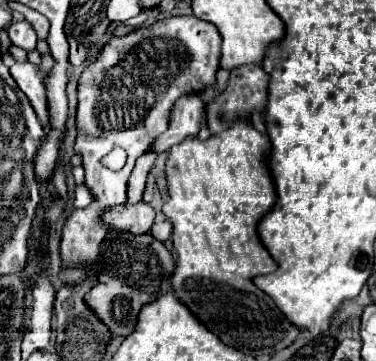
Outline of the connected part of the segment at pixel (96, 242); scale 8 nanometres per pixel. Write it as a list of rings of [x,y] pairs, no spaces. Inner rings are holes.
[[[176,16],[176,18],[166,18],[160,20],[148,28],[138,28],[126,36],[112,36],[98,60],[94,64],[90,64],[84,74],[80,76],[78,82],[78,138],[76,138],[76,152],[82,154],[82,166],[86,170],[86,180],[84,184],[92,190],[92,194],[96,196],[96,202],[92,202],[88,208],[76,208],[64,226],[62,232],[62,244],[60,244],[60,252],[62,252],[62,274],[60,280],[62,282],[80,282],[80,276],[84,276],[84,266],[94,262],[98,252],[100,252],[100,244],[106,236],[106,228],[100,224],[100,214],[112,206],[118,204],[126,204],[128,198],[128,178],[132,174],[134,162],[136,158],[140,158],[142,154],[152,150],[154,140],[164,134],[168,130],[168,120],[172,114],[174,104],[190,94],[200,94],[206,88],[216,86],[216,72],[220,70],[220,44],[222,44],[222,36],[218,32],[218,28],[210,22],[204,22],[196,16]],[[112,146],[120,146],[126,150],[128,160],[124,164],[122,170],[114,172],[108,170],[106,166],[102,166],[102,156],[106,156]]]

